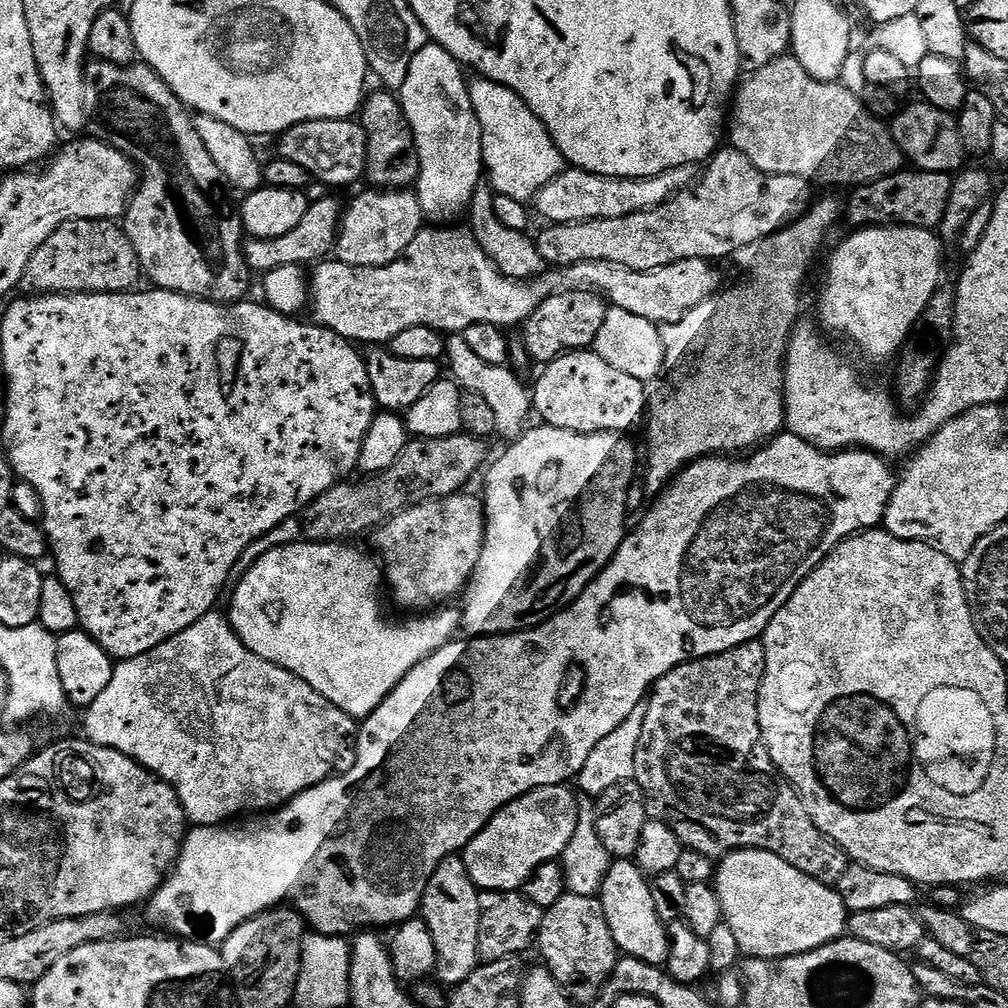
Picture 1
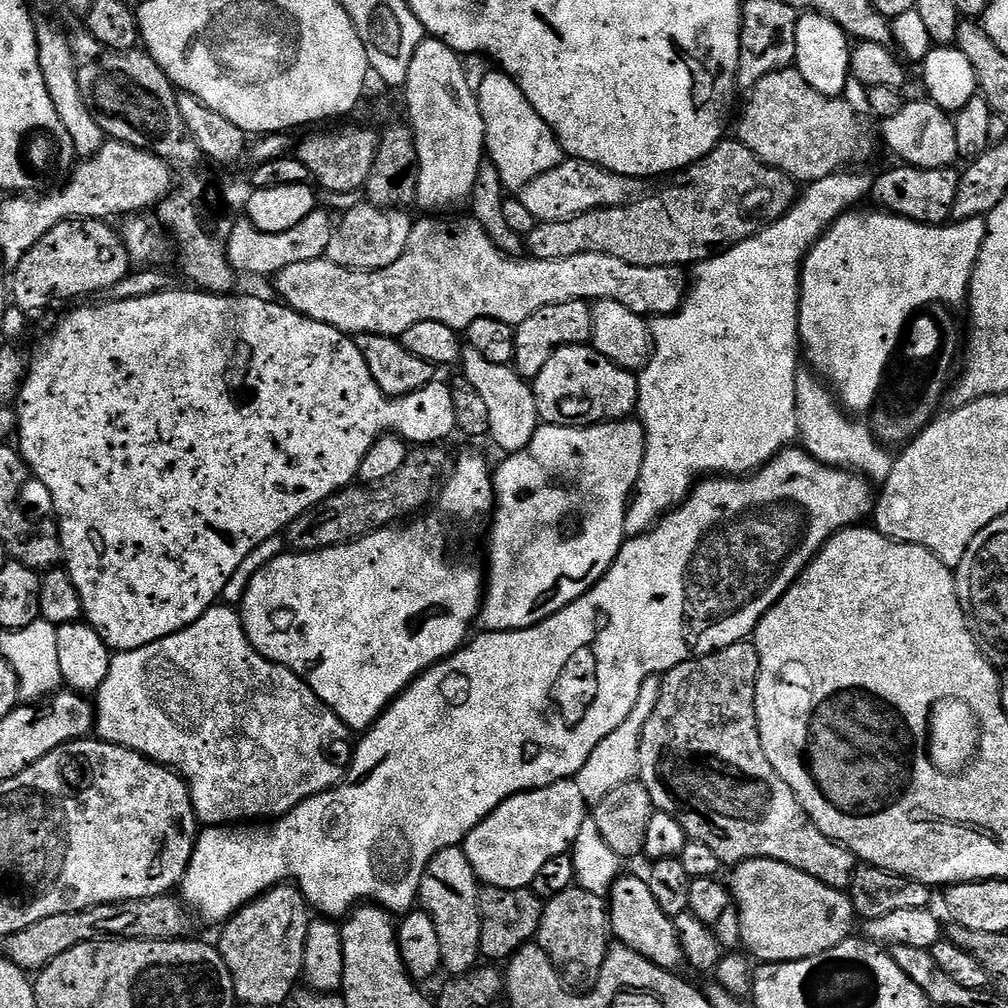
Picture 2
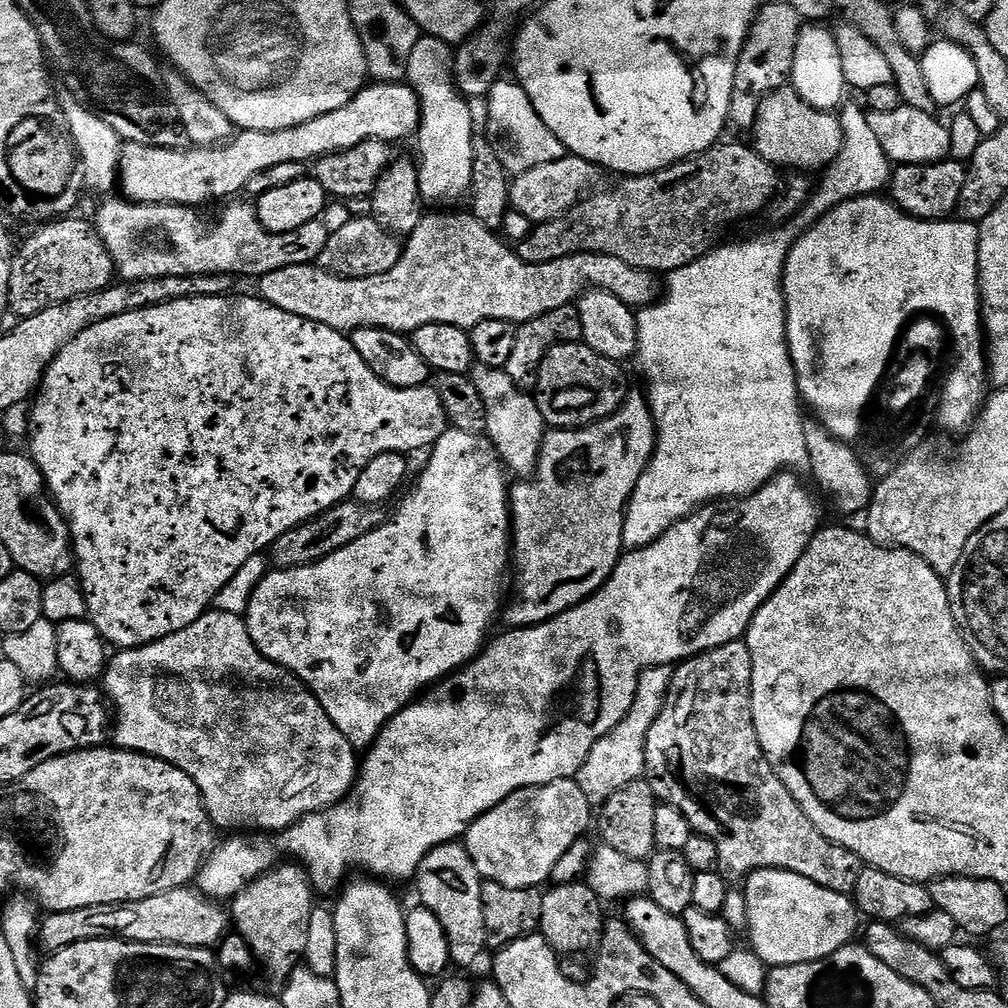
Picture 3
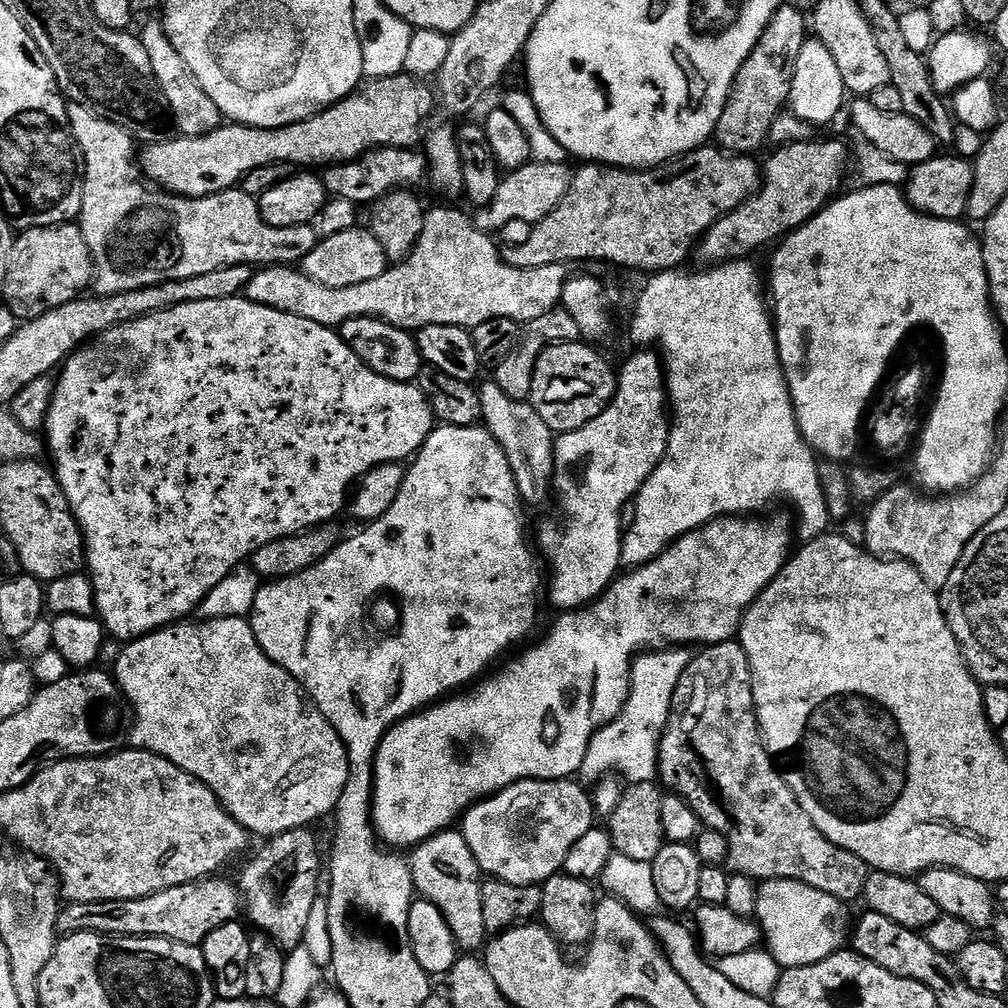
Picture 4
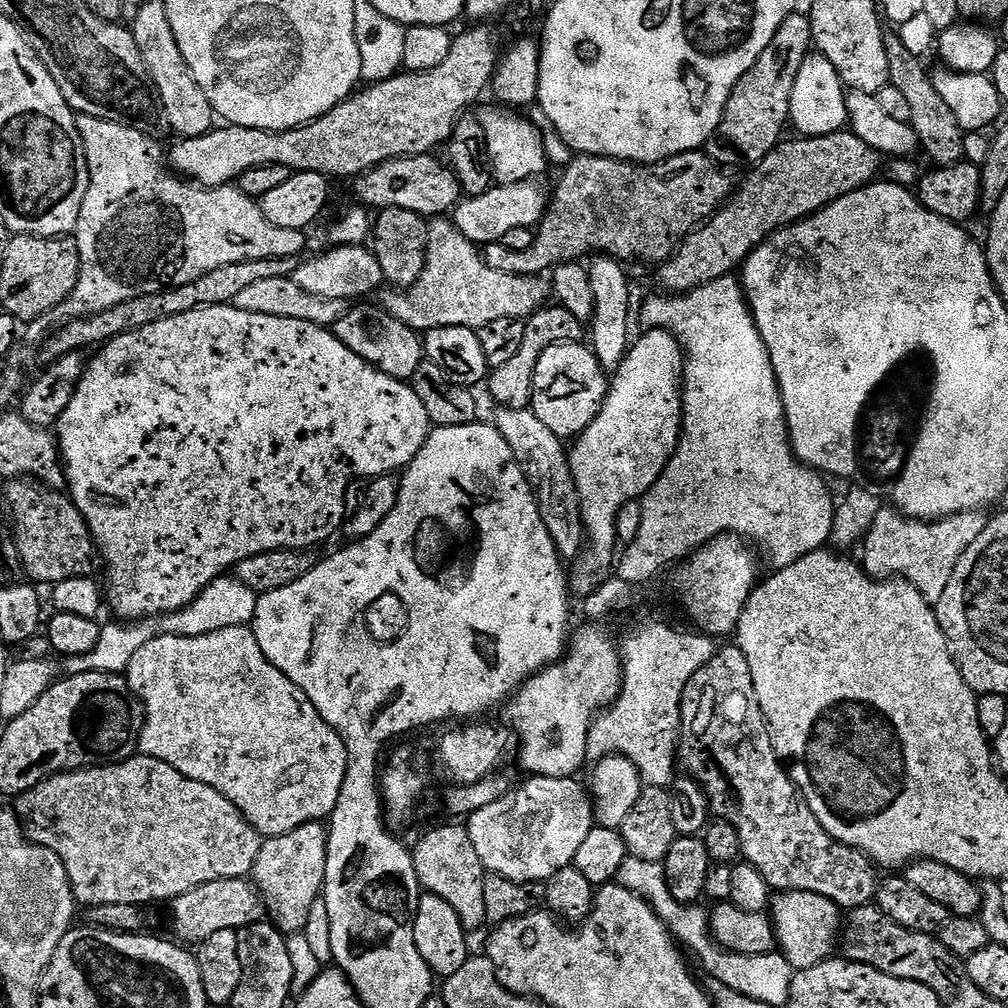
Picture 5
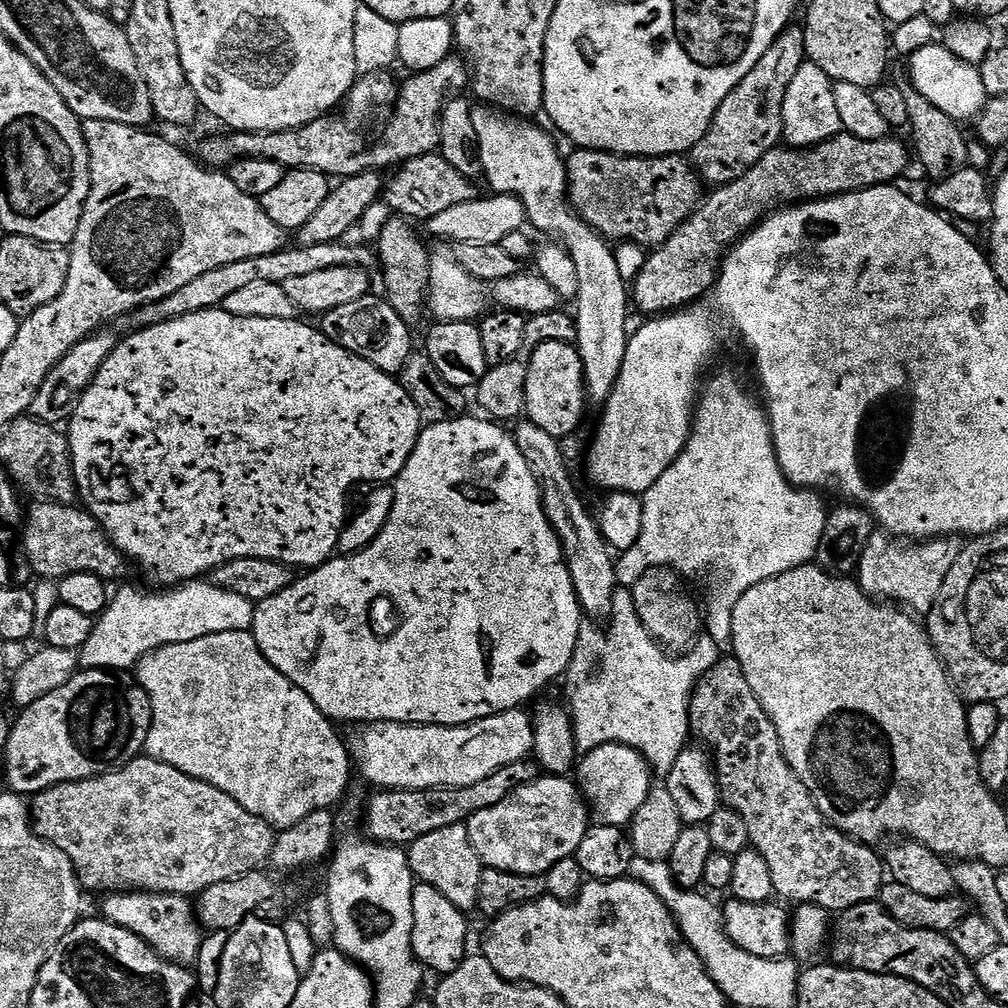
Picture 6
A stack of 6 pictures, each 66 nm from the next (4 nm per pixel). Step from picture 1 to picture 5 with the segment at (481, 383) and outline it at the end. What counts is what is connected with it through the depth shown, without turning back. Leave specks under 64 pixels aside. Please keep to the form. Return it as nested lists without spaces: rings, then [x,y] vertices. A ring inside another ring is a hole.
[[[497,407],[494,426],[506,438],[506,446],[514,450],[514,458],[528,475],[532,483],[532,493],[536,495],[538,510],[542,514],[542,522],[546,522],[546,530],[550,530],[550,538],[560,552],[561,557],[579,557],[586,547],[586,533],[584,520],[580,516],[580,499],[578,490],[574,486],[572,471],[568,465],[568,452],[566,444],[561,437],[549,430],[531,410],[510,410]]]

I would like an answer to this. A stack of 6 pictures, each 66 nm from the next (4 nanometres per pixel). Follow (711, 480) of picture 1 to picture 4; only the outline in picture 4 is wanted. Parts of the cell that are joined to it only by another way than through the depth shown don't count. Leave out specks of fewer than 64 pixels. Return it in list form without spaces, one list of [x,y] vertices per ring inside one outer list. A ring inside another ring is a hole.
[[[751,515],[743,516],[719,516],[711,520],[706,526],[698,530],[688,532],[682,538],[678,538],[662,555],[654,558],[650,563],[643,564],[641,568],[633,568],[617,575],[608,588],[591,604],[579,609],[568,610],[564,616],[548,633],[544,640],[537,642],[533,648],[525,647],[520,660],[512,660],[505,666],[504,672],[497,676],[489,675],[481,679],[471,690],[461,691],[459,694],[449,695],[447,698],[419,711],[405,720],[398,721],[382,738],[378,750],[374,755],[374,779],[372,782],[372,822],[379,839],[392,850],[411,850],[416,845],[426,842],[430,837],[451,829],[452,824],[461,819],[464,813],[473,804],[479,804],[481,800],[496,795],[503,788],[509,788],[517,784],[519,780],[566,780],[575,777],[582,766],[582,758],[586,758],[588,743],[594,738],[594,734],[600,728],[605,728],[613,718],[622,710],[622,706],[628,697],[628,691],[632,685],[632,662],[645,650],[663,650],[669,646],[711,646],[721,644],[733,639],[740,631],[740,625],[744,623],[744,614],[748,607],[761,596],[770,582],[784,568],[793,551],[792,536],[794,540],[794,520],[791,515],[772,516],[769,520],[753,518]],[[471,740],[484,740],[480,748],[473,750],[469,756],[460,757],[460,744],[468,744]]]

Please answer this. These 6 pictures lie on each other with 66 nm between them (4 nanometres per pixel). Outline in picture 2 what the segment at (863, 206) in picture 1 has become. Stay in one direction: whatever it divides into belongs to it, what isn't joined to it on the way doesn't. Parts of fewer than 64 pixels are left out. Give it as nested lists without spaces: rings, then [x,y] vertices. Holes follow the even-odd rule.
[[[896,166],[889,172],[875,177],[871,199],[876,199],[877,209],[890,212],[894,216],[904,216],[919,224],[934,224],[944,226],[952,220],[954,198],[961,173],[955,167],[950,168],[914,168],[911,166]]]

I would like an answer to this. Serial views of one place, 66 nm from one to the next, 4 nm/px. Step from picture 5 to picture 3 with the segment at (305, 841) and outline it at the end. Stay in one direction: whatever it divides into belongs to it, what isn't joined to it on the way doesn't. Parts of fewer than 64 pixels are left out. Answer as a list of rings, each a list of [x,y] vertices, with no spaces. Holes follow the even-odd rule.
[[[281,862],[257,880],[251,880],[230,904],[230,924],[252,952],[253,961],[264,967],[268,980],[283,986],[290,974],[303,961],[306,930],[314,907],[314,889],[308,873],[299,863]]]

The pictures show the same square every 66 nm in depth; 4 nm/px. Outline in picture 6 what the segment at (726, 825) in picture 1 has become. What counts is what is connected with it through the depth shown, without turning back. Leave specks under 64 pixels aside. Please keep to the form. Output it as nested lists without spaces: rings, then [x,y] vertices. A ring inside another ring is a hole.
[[[722,658],[709,672],[700,679],[696,684],[696,688],[692,691],[692,706],[690,708],[690,732],[693,737],[696,736],[701,745],[710,753],[716,775],[720,782],[720,791],[722,800],[727,807],[738,810],[738,814],[742,814],[742,818],[746,818],[746,826],[750,826],[750,838],[752,839],[751,847],[756,852],[762,854],[766,858],[766,862],[770,865],[770,879],[774,882],[774,890],[776,896],[781,901],[789,902],[793,900],[793,905],[814,904],[819,908],[824,908],[830,914],[839,914],[850,910],[859,904],[871,904],[879,897],[882,886],[886,882],[886,869],[881,853],[875,847],[862,844],[855,840],[854,837],[846,835],[844,832],[837,830],[835,826],[829,824],[824,816],[818,810],[818,806],[814,802],[814,798],[810,794],[810,790],[806,790],[806,786],[798,778],[798,774],[794,774],[794,770],[786,762],[784,751],[780,745],[778,738],[778,730],[774,726],[774,722],[766,714],[766,710],[758,702],[758,698],[754,694],[754,690],[750,690],[750,682],[746,682],[746,674],[742,670],[742,666],[735,658]]]

